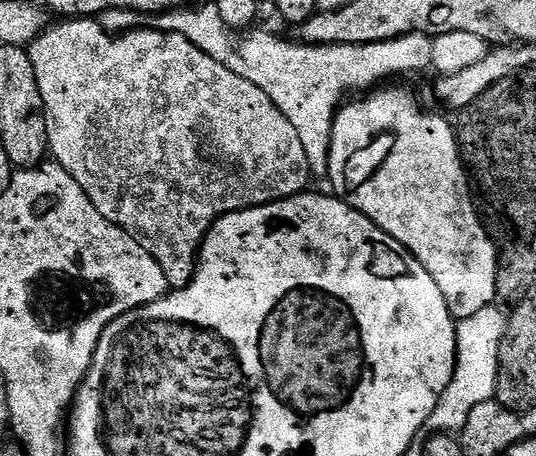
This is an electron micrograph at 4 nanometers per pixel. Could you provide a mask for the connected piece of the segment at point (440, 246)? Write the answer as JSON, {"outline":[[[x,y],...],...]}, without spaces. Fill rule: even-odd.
{"outline":[[[391,86],[352,99],[355,100],[352,104],[344,103],[335,113],[326,174],[326,179],[331,180],[330,191],[414,254],[417,262],[429,270],[429,278],[437,282],[437,290],[441,290],[456,321],[470,318],[477,310],[494,305],[499,253],[492,233],[481,219],[480,209],[478,212],[471,201],[456,129],[445,117],[423,112],[418,98],[409,89],[387,87]]]}

